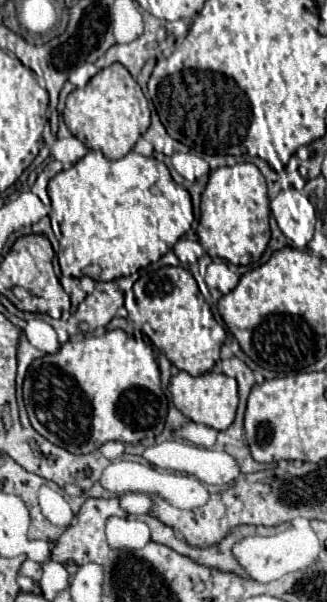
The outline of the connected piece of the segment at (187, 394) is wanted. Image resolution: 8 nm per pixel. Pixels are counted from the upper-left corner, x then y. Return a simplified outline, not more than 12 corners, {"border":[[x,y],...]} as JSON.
{"border":[[171,376],[173,404],[193,422],[227,430],[237,380]]}

